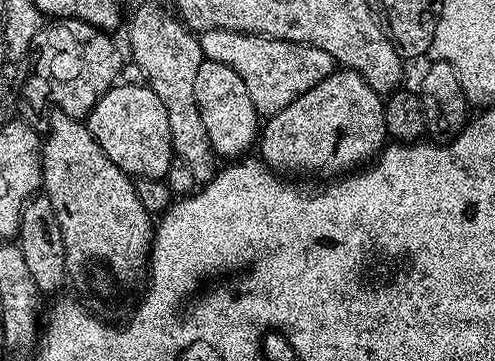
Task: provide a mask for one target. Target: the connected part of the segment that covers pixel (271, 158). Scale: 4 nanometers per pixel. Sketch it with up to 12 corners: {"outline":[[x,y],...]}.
{"outline":[[340,67],[263,122],[281,175],[332,179],[388,140],[381,94]]}

